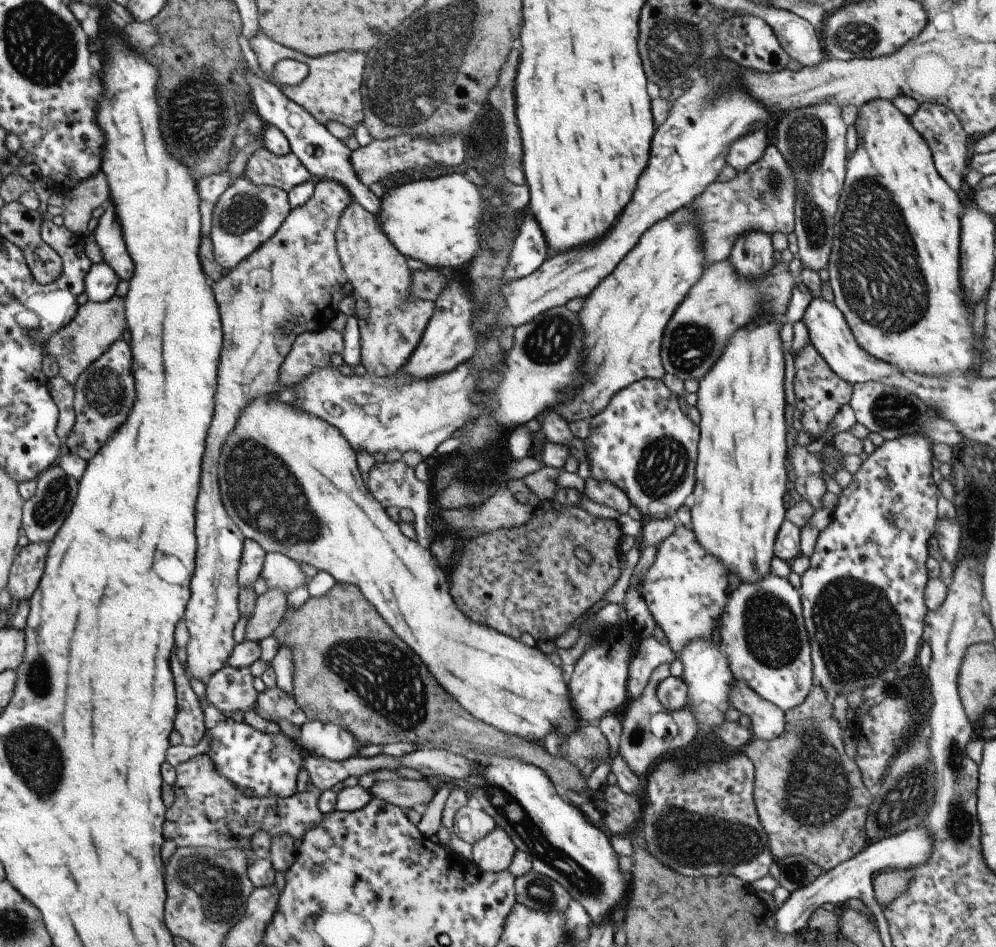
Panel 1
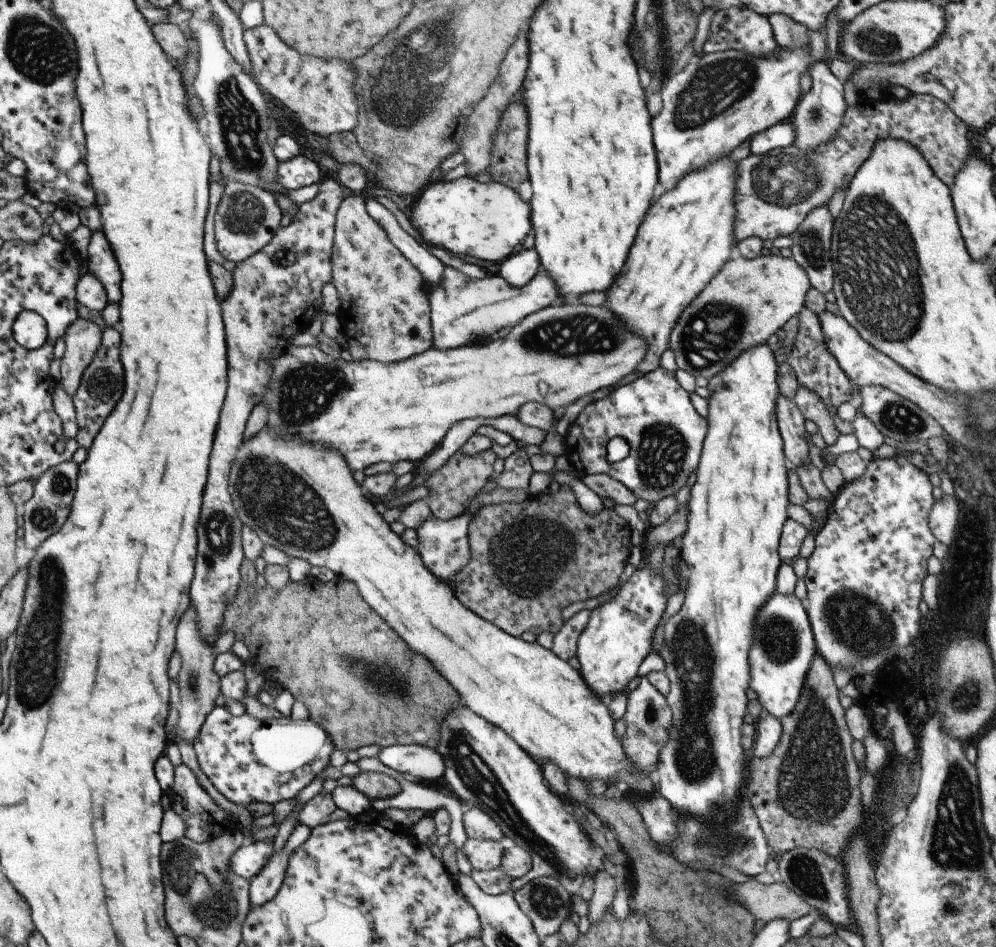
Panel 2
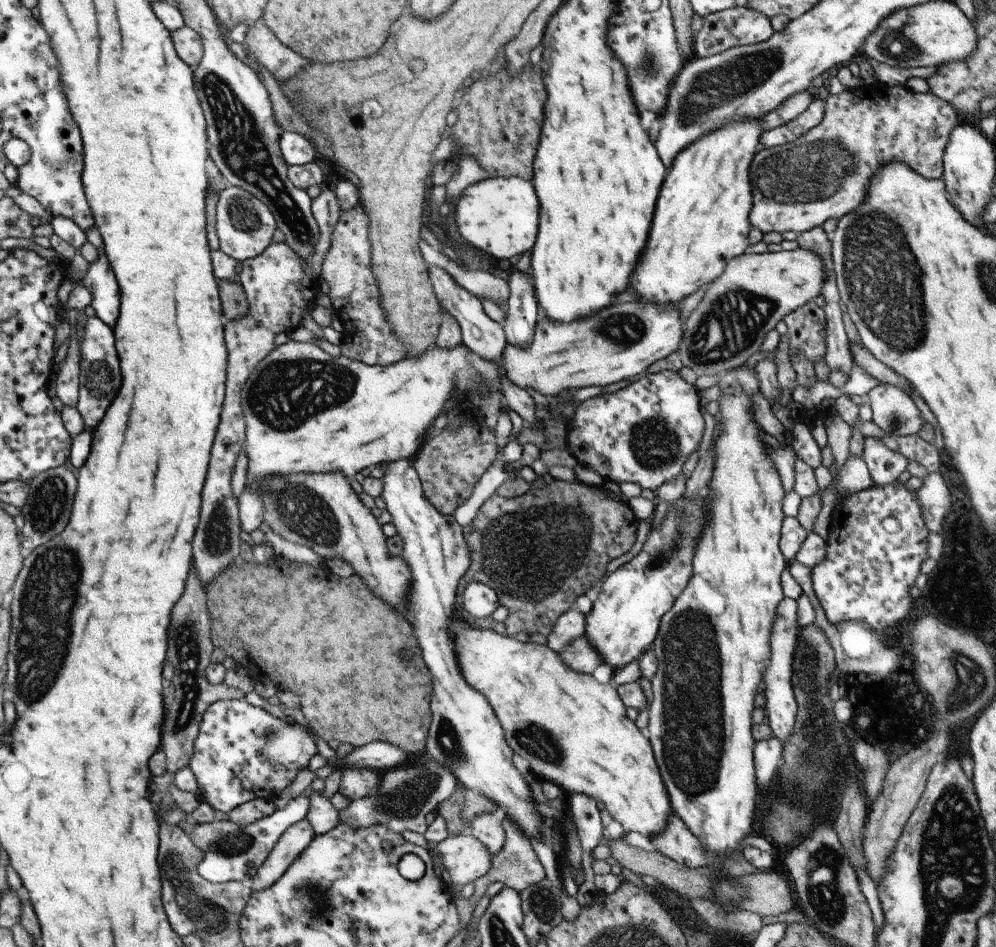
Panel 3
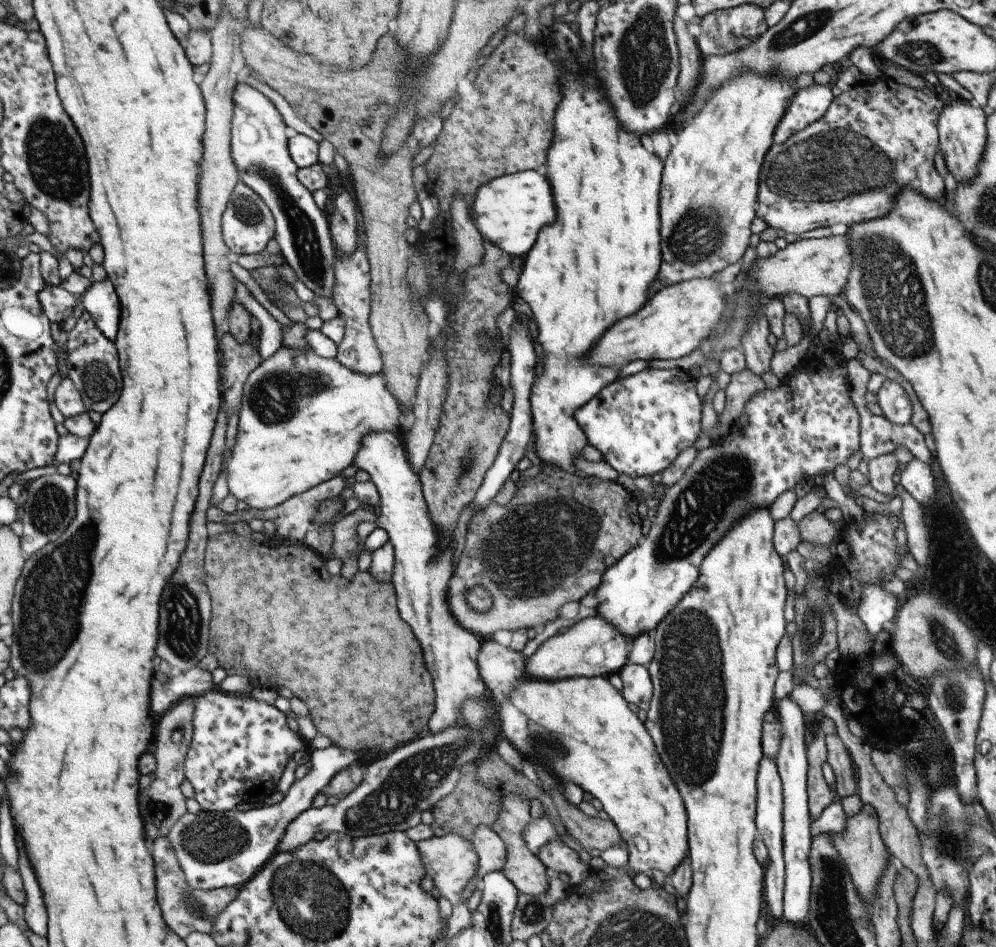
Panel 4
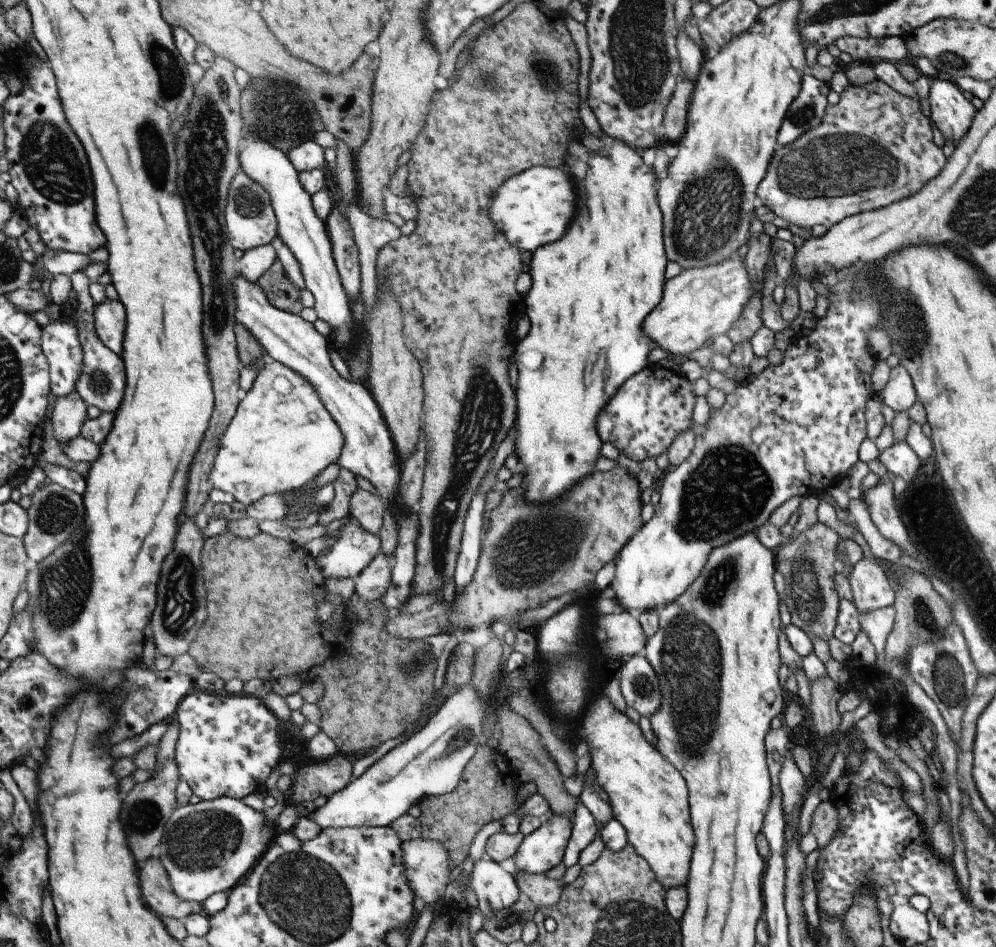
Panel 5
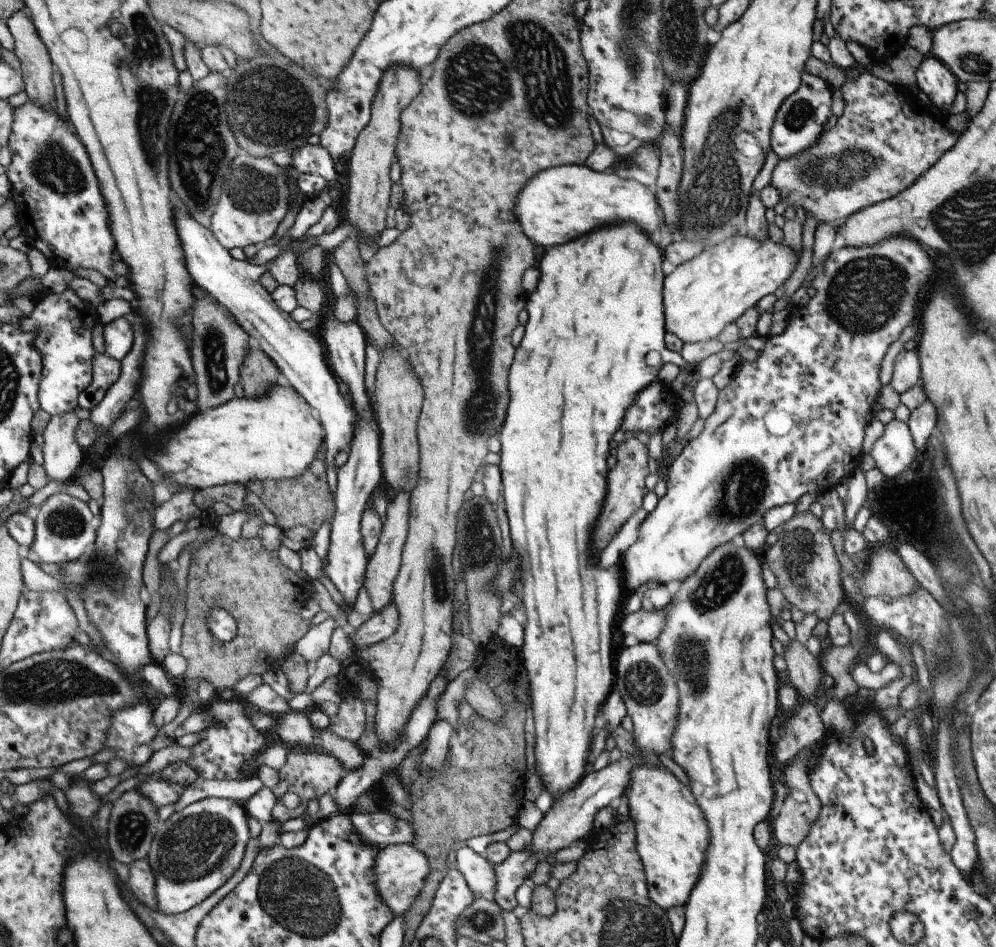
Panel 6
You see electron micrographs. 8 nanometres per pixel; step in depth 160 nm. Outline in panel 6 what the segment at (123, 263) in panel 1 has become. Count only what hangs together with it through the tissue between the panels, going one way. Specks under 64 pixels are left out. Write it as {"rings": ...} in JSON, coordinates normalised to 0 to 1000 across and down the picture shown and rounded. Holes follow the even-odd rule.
{"rings":[[[128,334],[119,335],[110,341],[103,342],[105,372],[122,381],[134,370],[134,346]]]}

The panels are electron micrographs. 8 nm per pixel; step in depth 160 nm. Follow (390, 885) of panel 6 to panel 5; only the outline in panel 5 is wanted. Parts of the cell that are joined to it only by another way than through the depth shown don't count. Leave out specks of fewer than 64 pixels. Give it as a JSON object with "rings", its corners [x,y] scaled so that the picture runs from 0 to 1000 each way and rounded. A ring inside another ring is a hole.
{"rings":[[[422,885],[404,889],[403,914],[405,914],[405,925],[409,929],[409,936],[415,948],[423,948],[427,955],[433,956],[439,948],[444,947],[452,919],[456,914],[452,912],[453,904],[454,902],[443,893],[443,889],[437,887]]]}

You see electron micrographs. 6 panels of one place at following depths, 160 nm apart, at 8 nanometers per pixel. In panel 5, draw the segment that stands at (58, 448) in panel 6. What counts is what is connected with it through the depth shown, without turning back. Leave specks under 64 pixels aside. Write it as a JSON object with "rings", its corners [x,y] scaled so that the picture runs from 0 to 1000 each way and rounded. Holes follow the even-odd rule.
{"rings":[[[71,414],[55,423],[52,435],[53,461],[62,474],[82,459],[87,441],[88,427],[79,414]]]}

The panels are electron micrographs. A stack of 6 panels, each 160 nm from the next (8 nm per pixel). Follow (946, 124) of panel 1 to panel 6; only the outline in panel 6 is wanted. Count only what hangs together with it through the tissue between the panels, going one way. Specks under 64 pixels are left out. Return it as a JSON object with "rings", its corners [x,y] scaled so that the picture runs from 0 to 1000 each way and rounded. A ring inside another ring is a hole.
{"rings":[[[872,74],[871,76],[863,78],[856,84],[848,86],[843,91],[842,95],[847,112],[845,120],[843,124],[840,124],[838,131],[833,135],[828,135],[818,147],[818,150],[809,156],[809,161],[806,159],[805,162],[797,163],[795,166],[790,166],[789,168],[781,168],[781,171],[776,176],[771,193],[782,204],[782,212],[788,213],[788,215],[791,215],[792,218],[796,218],[798,222],[801,219],[804,220],[808,225],[815,227],[822,235],[837,237],[844,234],[853,226],[856,226],[865,220],[874,218],[876,215],[885,213],[886,211],[894,210],[902,203],[909,201],[909,199],[914,194],[917,194],[919,189],[922,189],[934,175],[937,175],[937,173],[943,169],[943,166],[959,152],[961,145],[965,141],[953,141],[949,135],[947,124],[937,122],[937,125],[933,125],[933,120],[929,118],[929,114],[925,116],[919,103],[907,103],[907,106],[905,106],[905,99],[901,99],[901,97],[903,97],[901,92],[897,93],[892,87],[878,81]]]}

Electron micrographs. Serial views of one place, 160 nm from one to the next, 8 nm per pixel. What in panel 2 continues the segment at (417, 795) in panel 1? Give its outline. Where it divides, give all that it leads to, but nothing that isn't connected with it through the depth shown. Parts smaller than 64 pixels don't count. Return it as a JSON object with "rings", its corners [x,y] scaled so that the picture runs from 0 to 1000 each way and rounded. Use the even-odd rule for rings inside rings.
{"rings":[[[360,815],[352,820],[354,834],[362,836],[371,846],[389,844],[401,837],[401,828],[387,817],[377,815]]]}

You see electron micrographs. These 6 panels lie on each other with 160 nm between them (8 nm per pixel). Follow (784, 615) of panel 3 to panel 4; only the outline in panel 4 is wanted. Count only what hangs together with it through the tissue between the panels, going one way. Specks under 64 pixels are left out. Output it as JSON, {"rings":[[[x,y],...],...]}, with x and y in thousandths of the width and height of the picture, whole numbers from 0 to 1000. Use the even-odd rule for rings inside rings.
{"rings":[[[786,735],[776,748],[779,760],[784,765],[784,784],[777,803],[785,832],[785,906],[787,911],[787,938],[785,946],[785,970],[796,978],[808,977],[813,948],[814,923],[812,918],[813,863],[809,841],[809,788],[812,771],[809,755],[802,746]]]}

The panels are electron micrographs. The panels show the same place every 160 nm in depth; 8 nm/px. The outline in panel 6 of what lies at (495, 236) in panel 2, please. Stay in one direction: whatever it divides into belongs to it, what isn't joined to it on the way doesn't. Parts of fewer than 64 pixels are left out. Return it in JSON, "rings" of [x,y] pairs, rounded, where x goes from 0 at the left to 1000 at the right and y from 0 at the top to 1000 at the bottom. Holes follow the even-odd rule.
{"rings":[[[559,174],[543,182],[536,184],[533,190],[529,190],[529,194],[521,201],[519,209],[517,209],[517,226],[521,232],[521,239],[525,243],[525,247],[543,262],[551,262],[557,258],[567,258],[569,253],[575,253],[577,249],[589,247],[593,241],[605,239],[605,234],[609,237],[619,235],[630,232],[630,234],[638,234],[642,241],[646,241],[650,247],[656,247],[656,251],[660,248],[660,239],[662,239],[662,228],[660,228],[660,215],[657,205],[646,196],[643,192],[636,189],[627,189],[623,184],[609,184],[609,182],[595,182],[591,176],[587,175],[569,175]]]}

